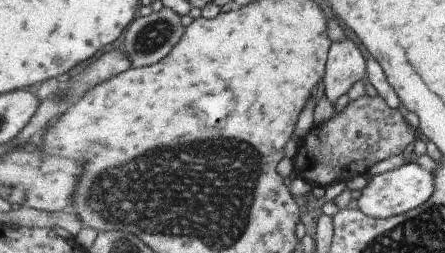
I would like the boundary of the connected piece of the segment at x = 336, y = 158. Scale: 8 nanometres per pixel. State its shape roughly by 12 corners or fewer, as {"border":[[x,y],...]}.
{"border":[[349,100],[298,144],[294,173],[326,188],[414,142],[407,112]]}

